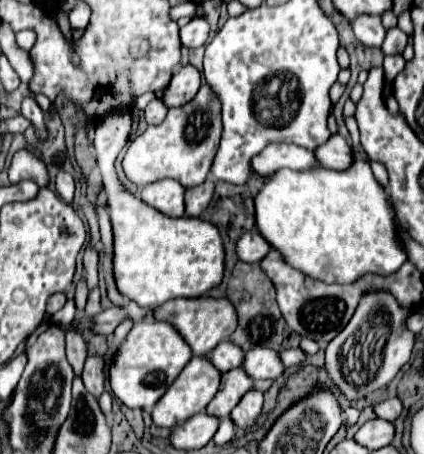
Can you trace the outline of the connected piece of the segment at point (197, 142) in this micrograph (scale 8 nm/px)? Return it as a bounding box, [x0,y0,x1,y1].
[123,83,221,187]

